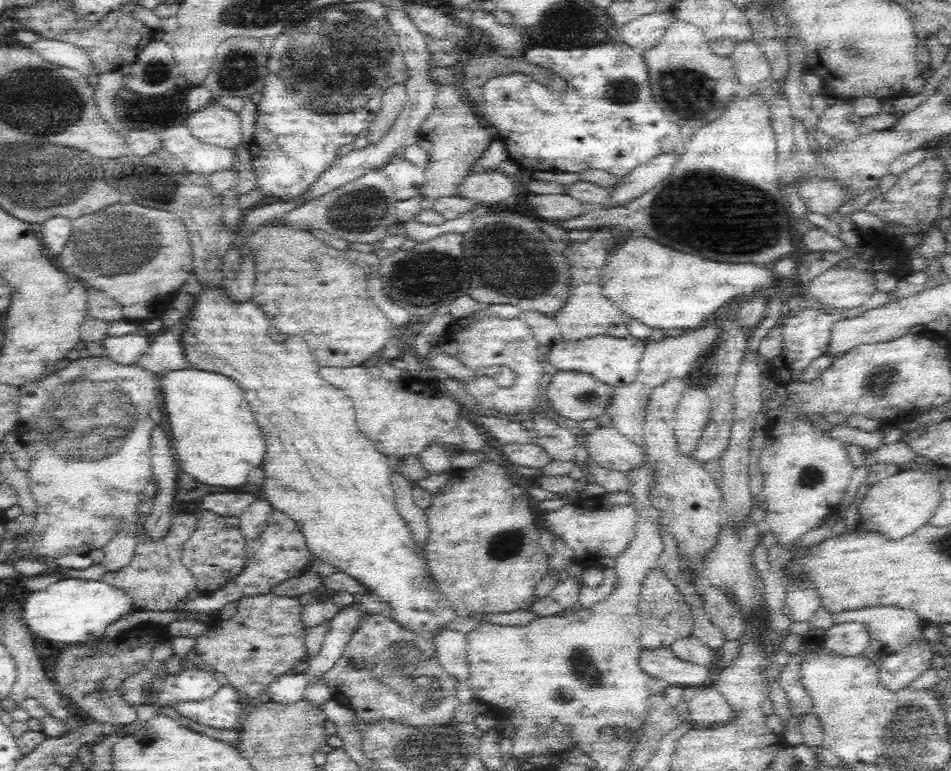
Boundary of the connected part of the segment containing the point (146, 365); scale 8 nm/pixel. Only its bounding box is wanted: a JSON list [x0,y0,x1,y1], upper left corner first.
[137,319,190,373]

